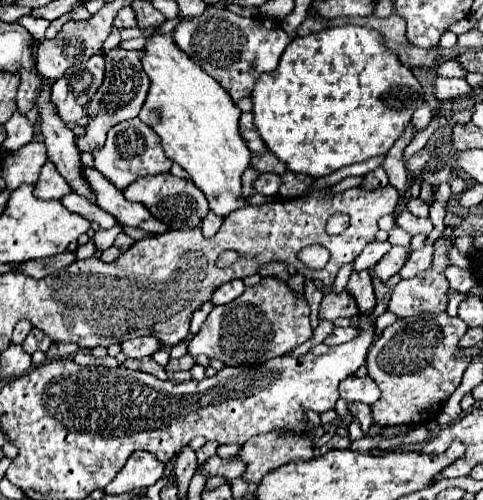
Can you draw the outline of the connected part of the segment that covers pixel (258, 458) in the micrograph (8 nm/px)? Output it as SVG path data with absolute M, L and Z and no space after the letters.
M286 430L258 434L244 444L238 458L246 462L244 480L258 484L264 474L276 470L292 460L314 458L314 442L306 432L286 434Z

